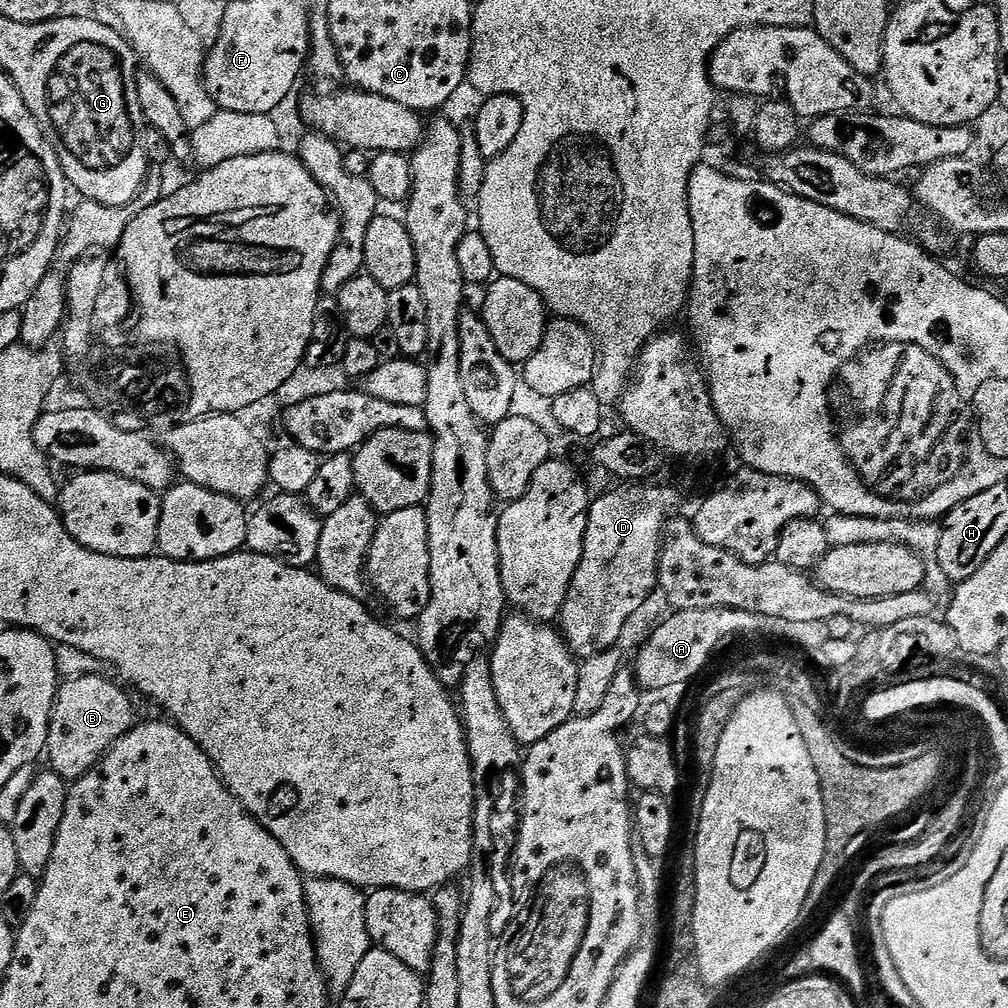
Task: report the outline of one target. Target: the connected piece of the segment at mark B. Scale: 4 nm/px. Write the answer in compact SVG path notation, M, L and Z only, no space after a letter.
M103 675L80 676L76 680L64 680L59 685L52 706L52 717L48 723L48 746L46 749L47 767L56 772L65 782L80 780L98 763L122 737L133 727L132 700L123 692L119 683L103 680Z

